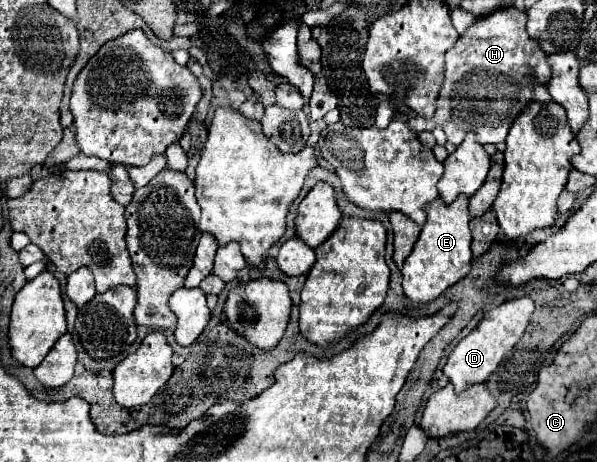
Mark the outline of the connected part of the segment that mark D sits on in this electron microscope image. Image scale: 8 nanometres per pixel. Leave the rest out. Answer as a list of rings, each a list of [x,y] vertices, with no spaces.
[[[529,296],[517,298],[517,300],[507,300],[505,304],[485,312],[483,320],[453,348],[453,352],[449,354],[445,366],[443,366],[443,374],[451,380],[451,384],[461,392],[471,384],[477,382],[485,382],[489,378],[489,374],[497,368],[497,364],[503,360],[503,356],[519,342],[519,338],[523,336],[529,318],[533,312],[533,300]]]

